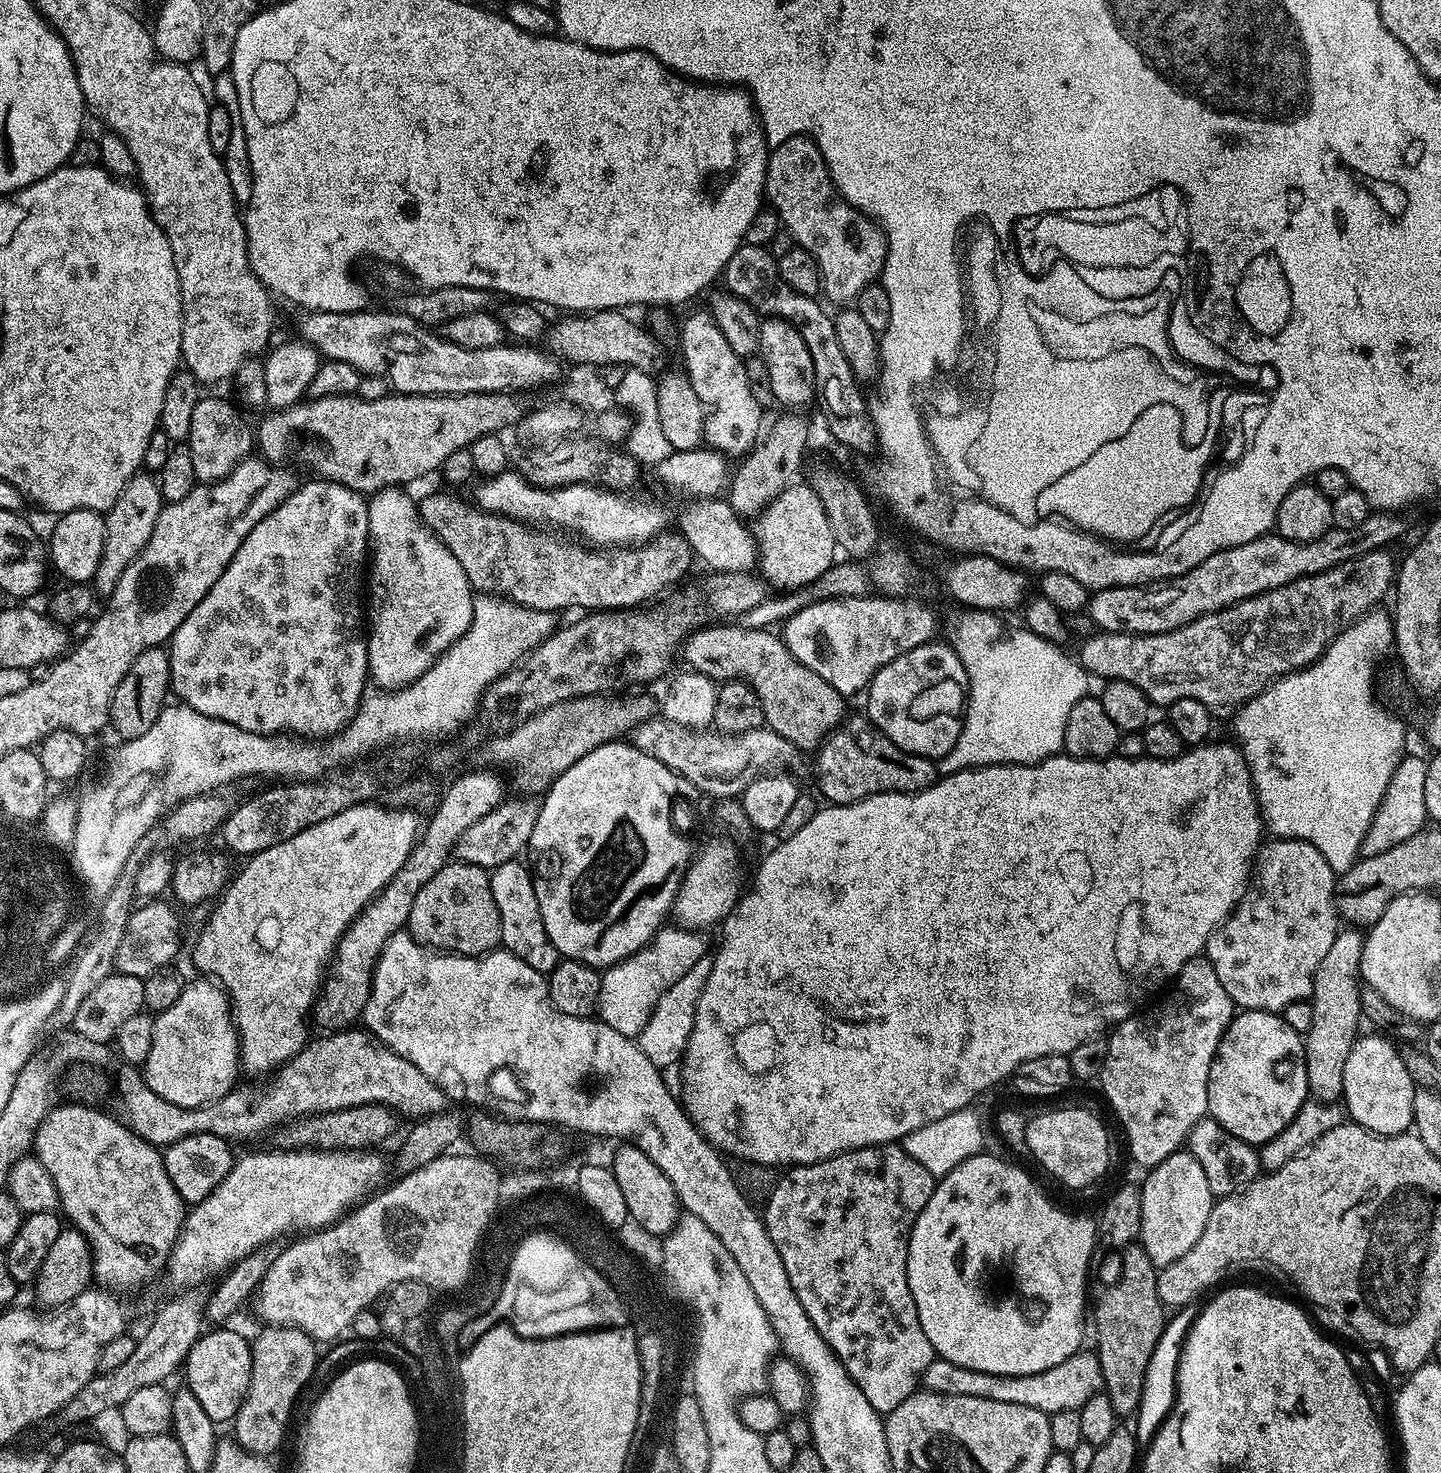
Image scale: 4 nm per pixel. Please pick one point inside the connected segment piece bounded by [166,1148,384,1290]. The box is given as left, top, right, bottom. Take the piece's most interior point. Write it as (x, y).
(267, 1194)

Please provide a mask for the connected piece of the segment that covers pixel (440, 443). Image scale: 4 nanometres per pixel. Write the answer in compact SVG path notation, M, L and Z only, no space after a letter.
M471 392L470 394L458 394L457 396L409 396L407 394L389 394L378 398L377 400L364 400L361 396L323 396L317 400L308 398L303 402L282 408L279 410L269 411L268 417L257 427L254 432L254 440L258 445L258 452L263 459L269 464L277 466L292 466L297 469L305 468L306 471L312 472L313 477L329 480L330 482L338 482L342 486L346 486L350 490L361 494L375 494L384 488L394 488L397 486L408 486L411 480L420 480L423 476L435 473L441 466L442 462L446 462L449 454L454 454L454 450L462 450L463 448L471 448L472 443L483 436L503 433L503 428L511 429L520 423L525 412L529 411L530 404L524 400L525 397L520 394L510 392Z

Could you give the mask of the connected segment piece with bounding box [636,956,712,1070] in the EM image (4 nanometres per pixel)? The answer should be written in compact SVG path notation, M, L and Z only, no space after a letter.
M704 957L694 962L677 982L674 982L670 989L663 992L661 998L655 1004L654 1010L648 1017L637 1036L636 1041L646 1058L655 1064L656 1068L667 1070L673 1063L673 1066L682 1058L680 1057L686 1042L691 1039L695 1028L693 1018L696 1013L698 998L701 997L702 990L705 989L706 981L710 976L712 969L711 957Z

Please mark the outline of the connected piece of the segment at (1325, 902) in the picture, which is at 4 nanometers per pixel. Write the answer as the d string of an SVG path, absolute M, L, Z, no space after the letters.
M1272 838L1267 842L1261 843L1260 851L1254 861L1248 889L1245 890L1242 899L1236 903L1234 911L1225 918L1219 928L1214 930L1214 934L1210 934L1206 949L1206 958L1214 966L1218 979L1222 981L1222 986L1226 989L1226 994L1230 994L1232 1003L1237 1009L1280 1014L1283 1013L1286 1006L1311 997L1314 970L1318 970L1318 966L1322 963L1322 958L1326 958L1330 946L1334 946L1334 938L1338 931L1338 913L1336 910L1337 879L1338 874L1334 870L1330 870L1330 862L1326 862L1326 858L1322 858L1322 854L1318 854L1318 850L1314 850L1314 846L1310 846L1310 842Z

